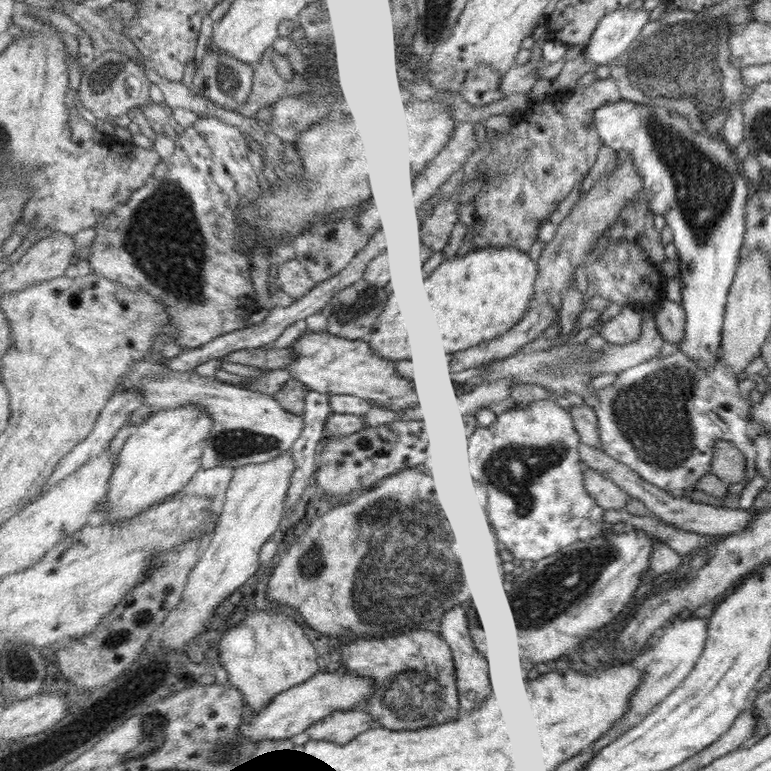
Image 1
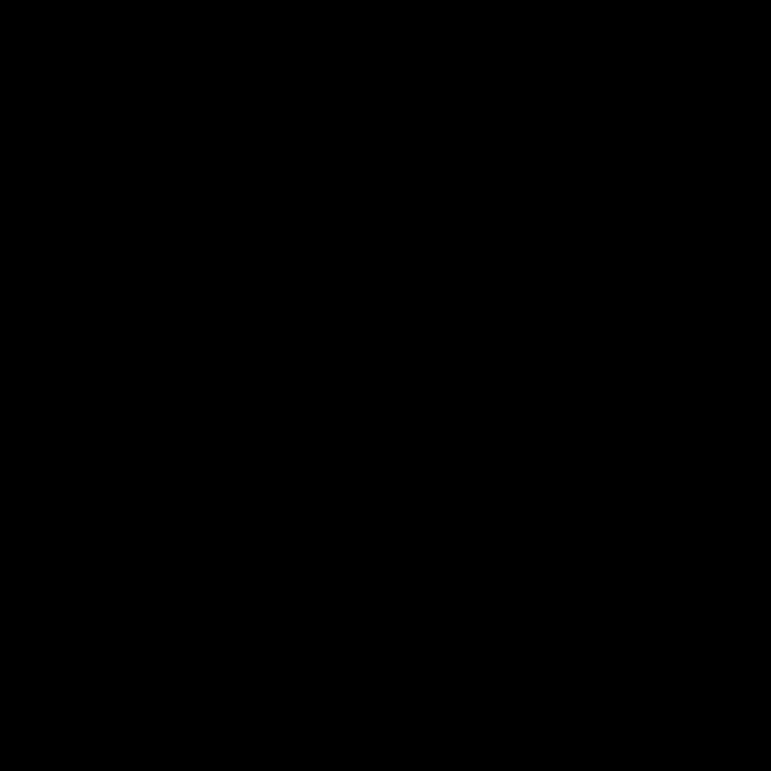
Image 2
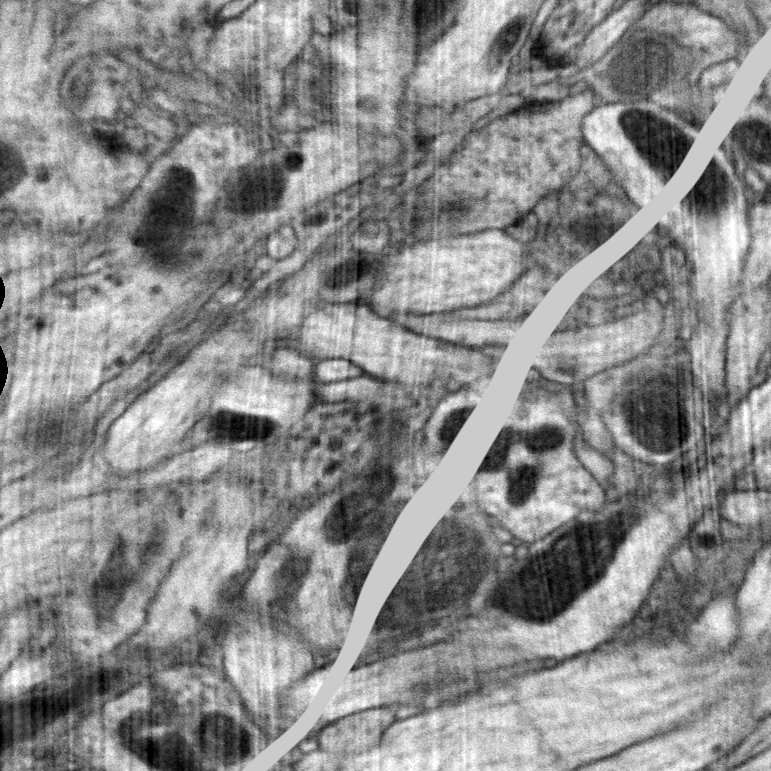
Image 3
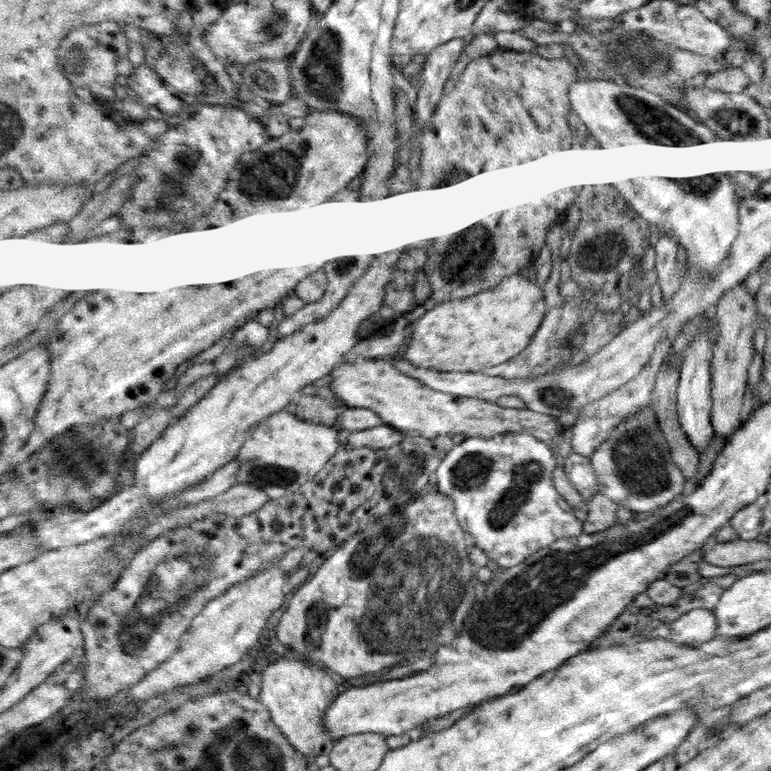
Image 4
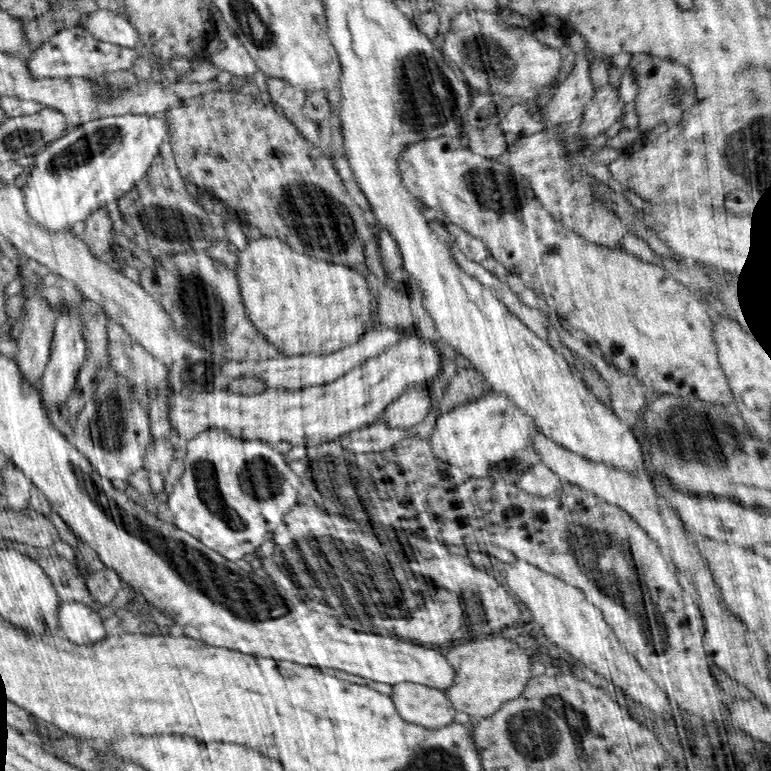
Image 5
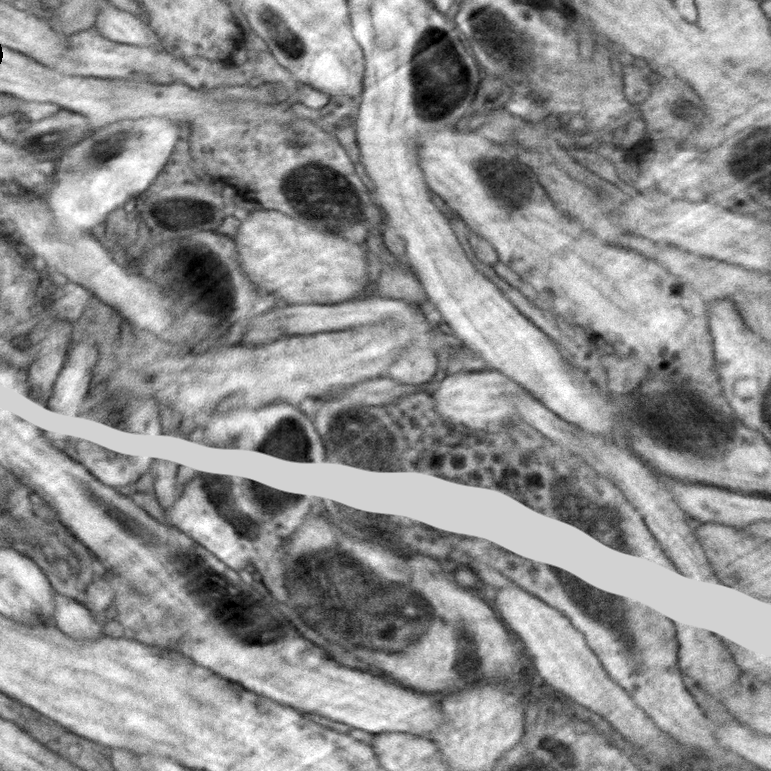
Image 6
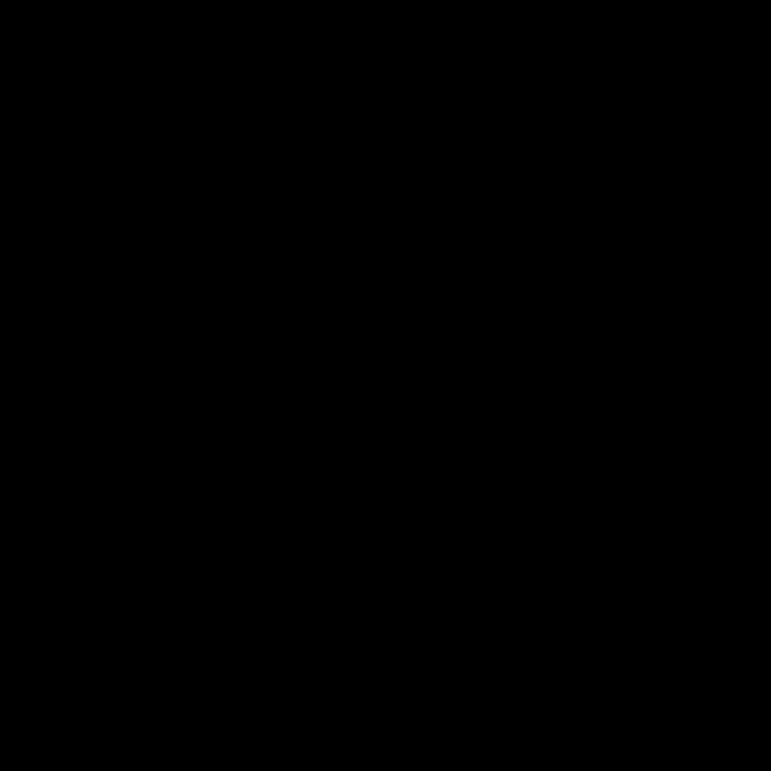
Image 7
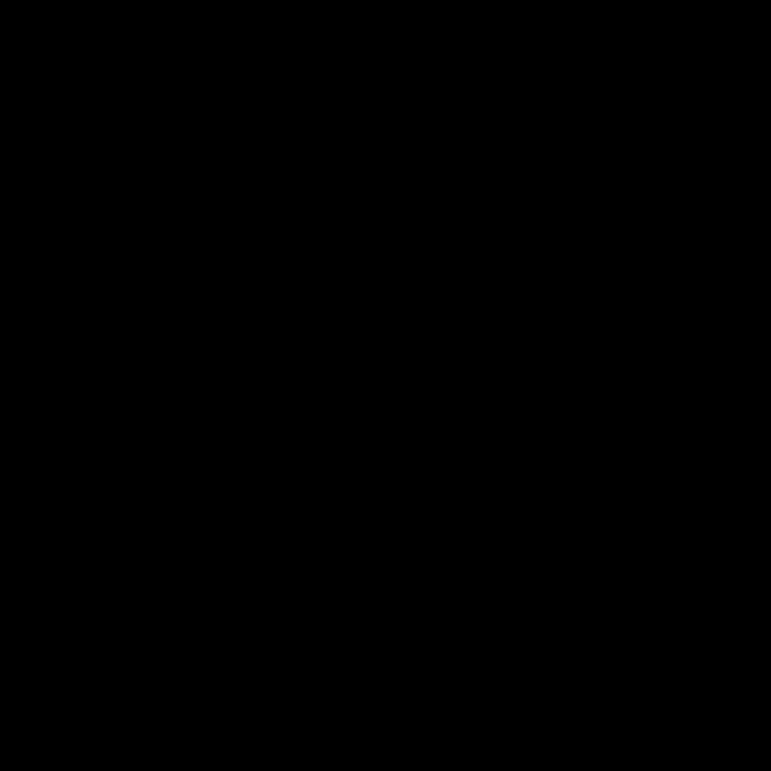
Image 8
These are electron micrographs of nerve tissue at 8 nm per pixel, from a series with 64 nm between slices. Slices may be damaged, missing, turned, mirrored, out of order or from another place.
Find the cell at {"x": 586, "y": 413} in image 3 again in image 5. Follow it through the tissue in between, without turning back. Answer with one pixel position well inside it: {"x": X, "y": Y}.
{"x": 158, "y": 458}

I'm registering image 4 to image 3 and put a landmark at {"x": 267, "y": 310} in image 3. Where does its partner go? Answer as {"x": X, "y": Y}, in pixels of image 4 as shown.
{"x": 295, "y": 353}

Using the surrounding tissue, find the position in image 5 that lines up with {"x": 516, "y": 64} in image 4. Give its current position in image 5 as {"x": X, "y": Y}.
{"x": 211, "y": 102}

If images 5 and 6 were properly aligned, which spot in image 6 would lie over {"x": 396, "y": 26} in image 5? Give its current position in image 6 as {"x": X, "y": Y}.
{"x": 413, "y": 9}

